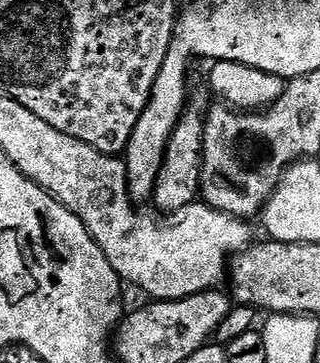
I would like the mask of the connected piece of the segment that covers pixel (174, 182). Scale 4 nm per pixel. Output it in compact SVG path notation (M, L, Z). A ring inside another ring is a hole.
M193 93L184 107L184 114L172 133L166 156L162 160L162 170L158 172L158 184L152 193L152 202L157 211L172 216L197 201L202 190L202 159L204 156L204 119L206 117L204 98Z

